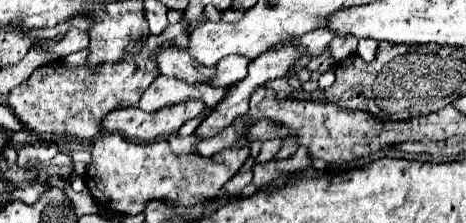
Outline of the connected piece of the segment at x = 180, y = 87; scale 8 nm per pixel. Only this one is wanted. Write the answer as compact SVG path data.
M160 75L144 91L138 107L142 111L152 113L152 111L182 103L182 101L188 101L188 99L204 101L208 107L212 107L218 101L222 101L224 95L226 95L226 89L216 89L216 87L210 87L210 85L186 85L186 81L178 81L174 77Z

